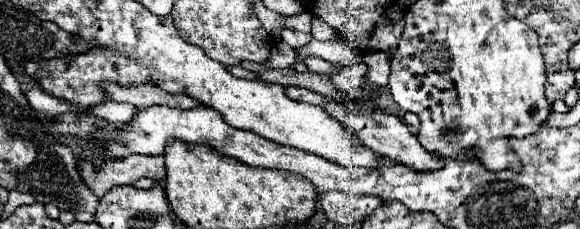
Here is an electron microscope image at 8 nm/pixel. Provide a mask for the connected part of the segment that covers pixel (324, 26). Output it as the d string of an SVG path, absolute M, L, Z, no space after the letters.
M313 16L311 24L313 24L313 28L311 28L313 38L317 38L317 40L337 40L339 38L339 34L327 22L323 22L321 18Z

